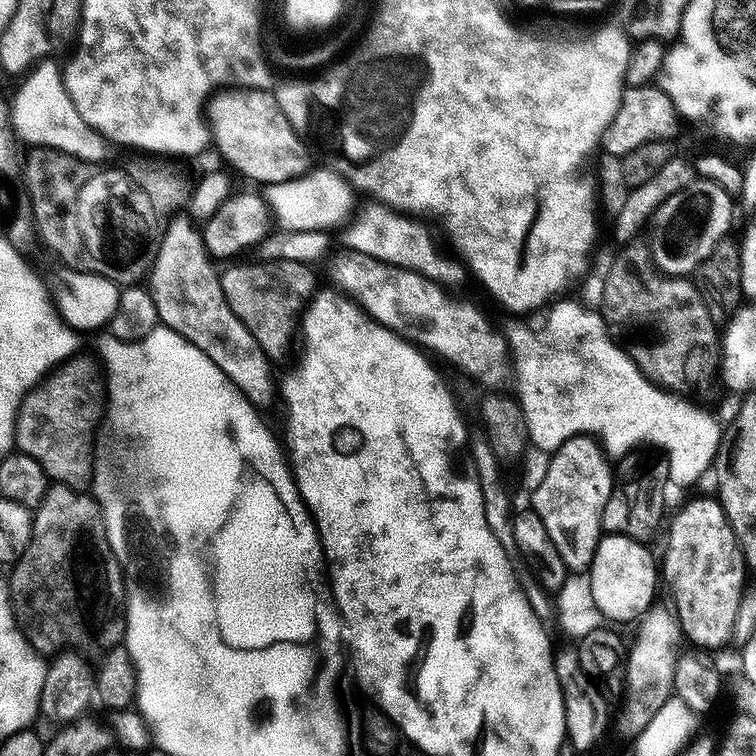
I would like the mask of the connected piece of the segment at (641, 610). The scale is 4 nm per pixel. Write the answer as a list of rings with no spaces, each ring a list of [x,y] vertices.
[[[604,534],[600,537],[592,566],[586,575],[593,592],[594,606],[605,621],[631,625],[657,603],[658,560],[652,557],[646,545],[640,543],[644,542],[623,534]]]

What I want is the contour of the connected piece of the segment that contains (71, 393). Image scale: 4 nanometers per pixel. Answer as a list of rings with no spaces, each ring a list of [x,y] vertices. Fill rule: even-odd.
[[[77,354],[65,360],[63,364],[56,365],[36,387],[25,394],[20,409],[16,412],[15,447],[34,458],[34,462],[42,466],[49,481],[64,484],[67,488],[88,490],[92,487],[94,445],[106,411],[106,384],[97,361],[93,360],[83,354]]]

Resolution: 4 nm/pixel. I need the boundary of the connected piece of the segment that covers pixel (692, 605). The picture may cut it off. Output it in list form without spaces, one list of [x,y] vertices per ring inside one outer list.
[[[719,499],[692,500],[668,530],[668,550],[662,556],[662,574],[672,586],[671,607],[683,639],[700,650],[720,650],[732,639],[738,602],[746,587],[746,565],[740,544]]]

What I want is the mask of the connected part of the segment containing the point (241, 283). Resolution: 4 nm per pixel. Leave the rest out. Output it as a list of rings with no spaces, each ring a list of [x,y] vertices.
[[[269,260],[258,264],[236,264],[220,272],[222,294],[230,302],[230,310],[254,334],[258,346],[273,361],[280,360],[292,344],[292,335],[298,332],[298,317],[317,291],[316,276],[307,263]]]

